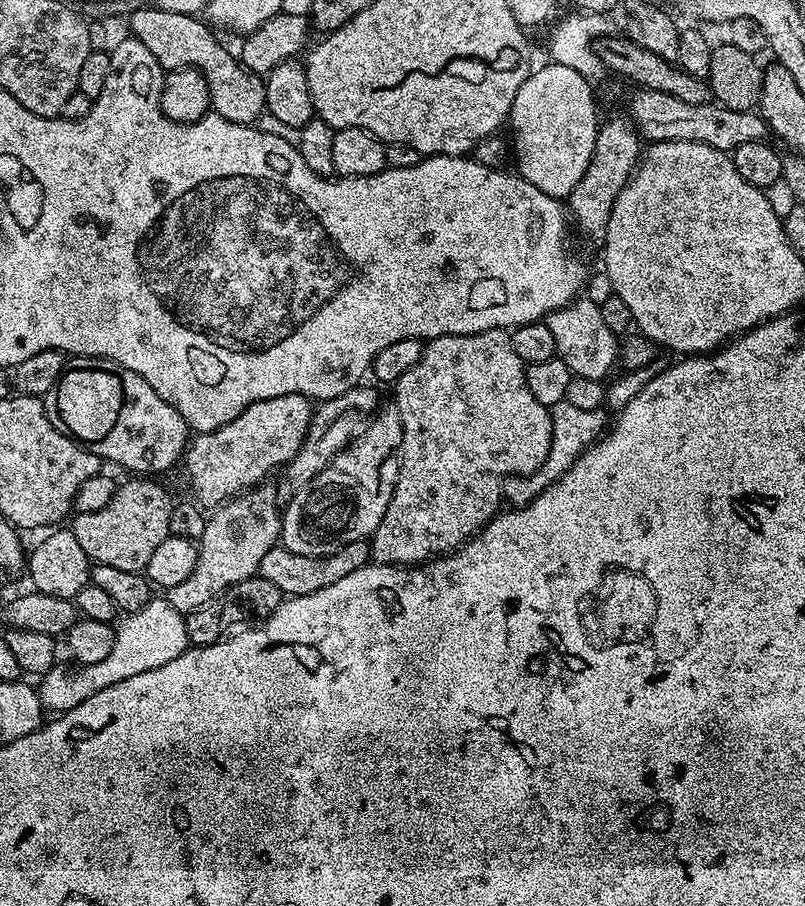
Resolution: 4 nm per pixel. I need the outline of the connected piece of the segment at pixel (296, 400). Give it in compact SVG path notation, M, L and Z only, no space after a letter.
M282 394L278 398L266 398L246 406L238 418L226 422L226 426L218 426L213 432L202 432L191 437L190 443L182 457L182 469L188 475L188 484L201 505L219 506L226 500L247 492L269 479L268 475L277 468L283 469L298 454L302 442L308 433L314 411L313 401L307 396L298 394Z

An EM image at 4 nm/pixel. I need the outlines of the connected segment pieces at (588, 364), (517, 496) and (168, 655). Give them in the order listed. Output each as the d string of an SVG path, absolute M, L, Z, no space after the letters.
M577 298L571 304L551 312L546 322L554 333L556 355L562 362L566 362L573 376L607 381L612 367L615 369L618 364L618 336L610 330L610 326L606 326L606 322L602 322L599 304L590 298Z
M567 400L556 403L553 408L549 409L549 412L551 414L551 446L546 462L543 463L540 470L533 472L530 477L506 476L501 484L503 499L507 503L510 501L510 504L515 507L524 507L537 494L560 478L581 453L603 435L608 424L607 411L604 408L583 410L578 408L578 406L571 405Z
M153 598L146 607L137 612L127 613L115 625L116 637L110 654L102 658L102 662L82 664L73 667L73 672L63 672L60 666L52 668L39 681L40 705L45 713L59 714L74 710L86 698L98 694L98 690L106 690L106 686L114 686L114 682L123 682L126 678L134 678L134 674L146 674L146 670L158 670L158 666L166 666L166 662L174 662L178 654L190 647L186 634L185 613L174 610L166 598Z

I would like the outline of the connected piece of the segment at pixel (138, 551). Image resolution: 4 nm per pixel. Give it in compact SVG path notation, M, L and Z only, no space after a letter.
M128 478L117 487L114 498L97 512L76 512L70 520L70 531L86 550L92 564L115 566L118 570L143 573L154 550L170 535L170 514L174 500L152 478Z

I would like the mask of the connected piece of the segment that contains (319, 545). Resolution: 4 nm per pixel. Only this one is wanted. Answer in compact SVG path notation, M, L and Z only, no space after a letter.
M381 407L363 425L362 431L333 458L330 466L322 470L302 490L298 490L283 505L280 518L279 543L294 554L307 556L325 556L334 554L346 542L368 540L373 530L382 522L382 514L386 514L386 506L394 494L396 479L400 473L400 447L402 446L402 422L395 407Z

